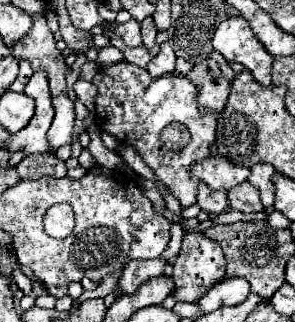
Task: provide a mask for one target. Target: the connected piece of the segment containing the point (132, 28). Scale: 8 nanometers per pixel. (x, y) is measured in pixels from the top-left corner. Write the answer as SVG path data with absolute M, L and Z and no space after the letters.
M130 19L128 23L116 25L112 33L120 35L120 37L122 37L122 41L124 41L128 47L140 47L140 45L142 45L142 37L140 37L140 23L138 23L136 19Z

